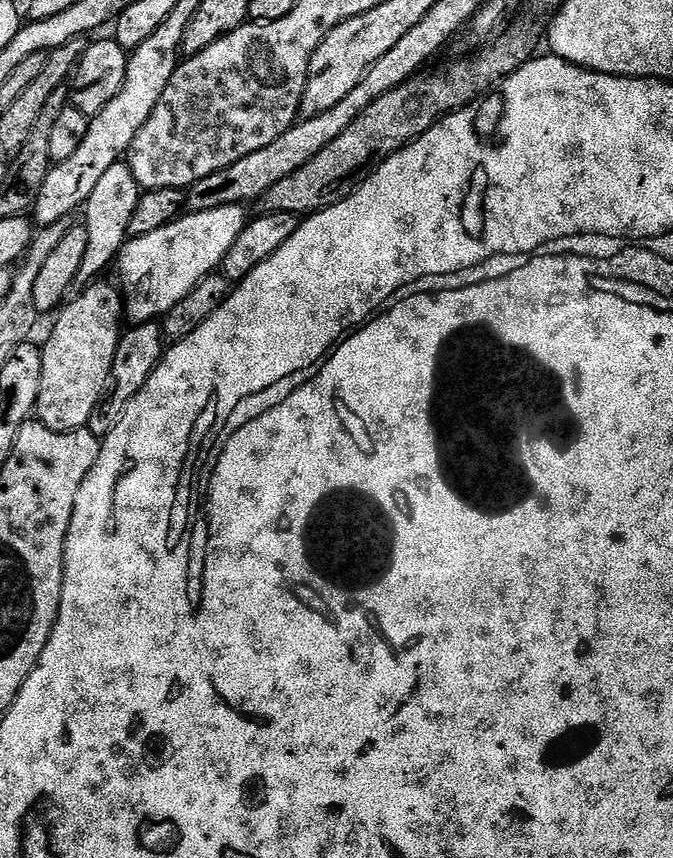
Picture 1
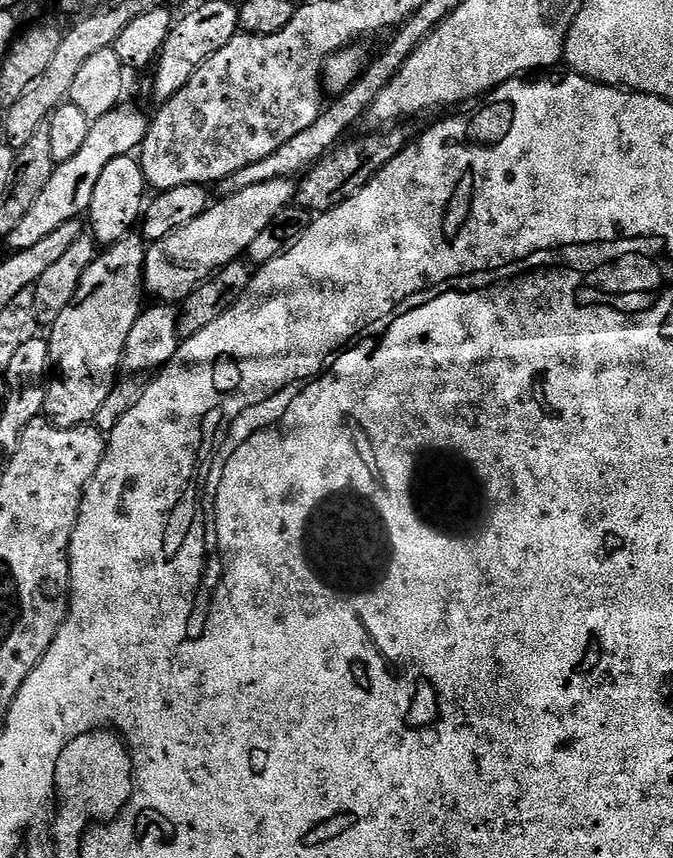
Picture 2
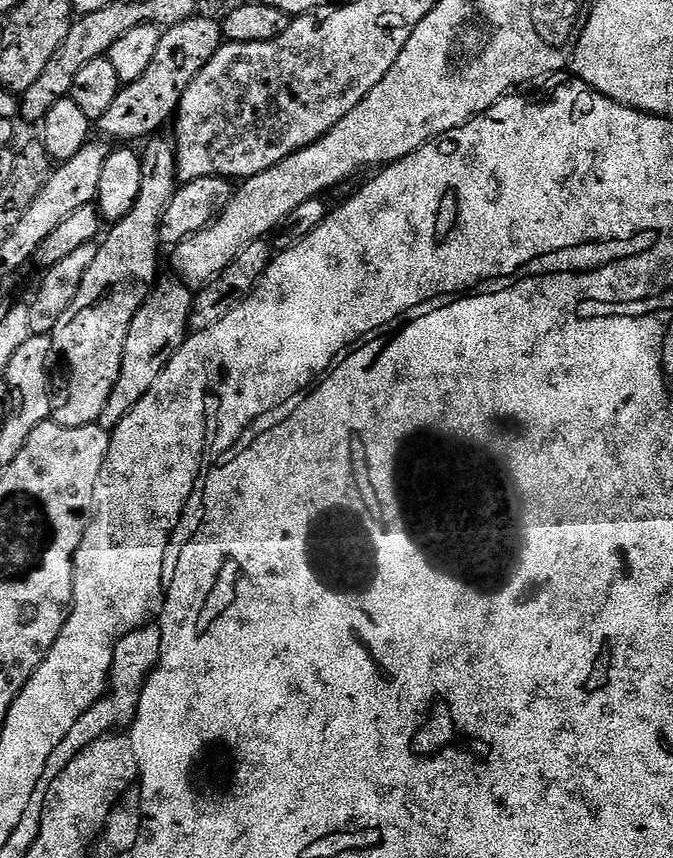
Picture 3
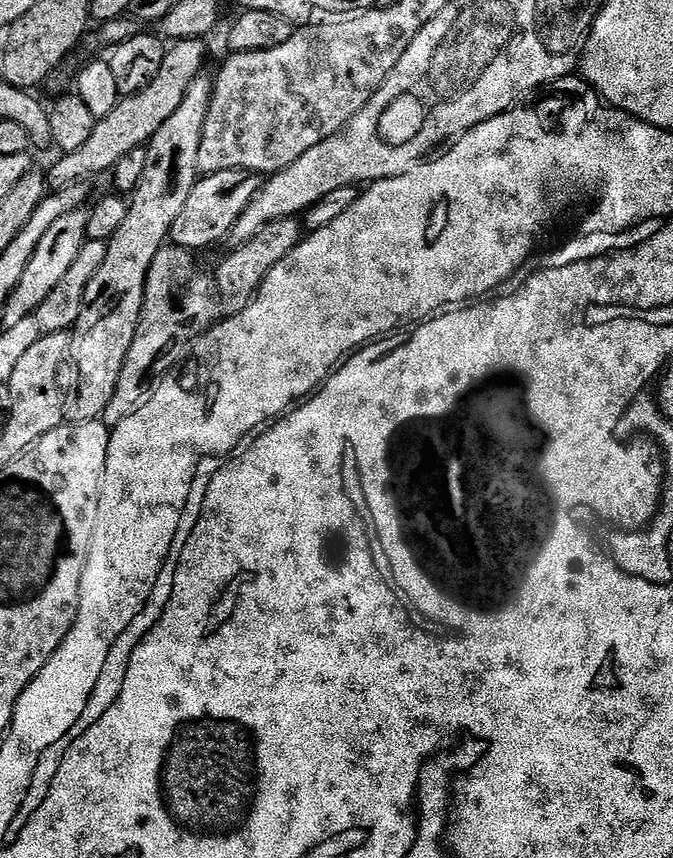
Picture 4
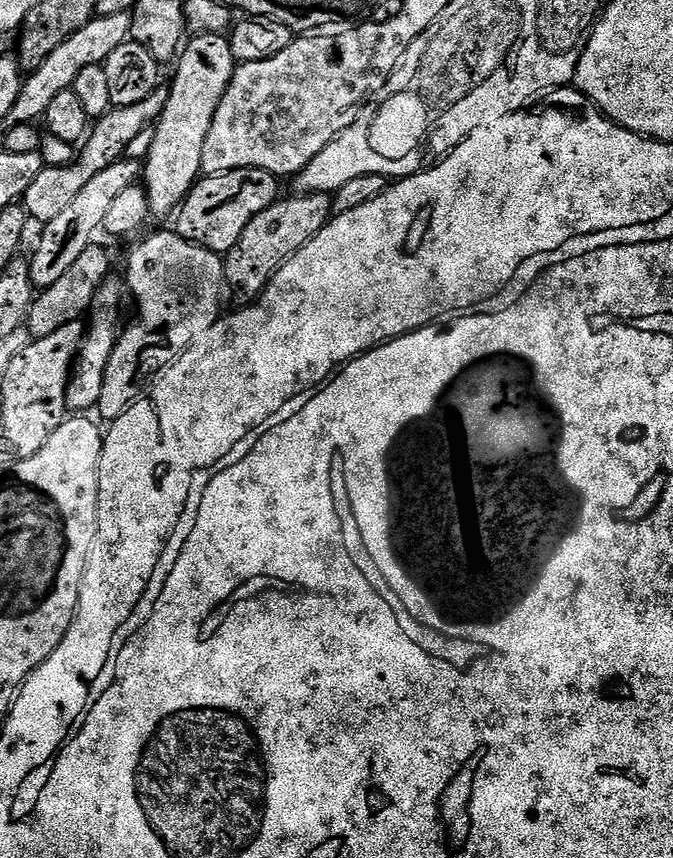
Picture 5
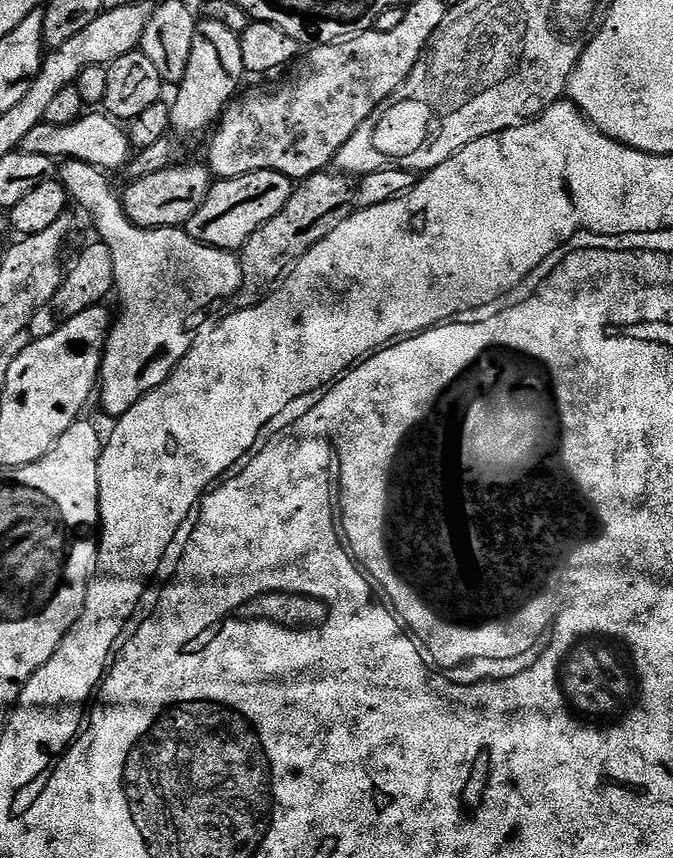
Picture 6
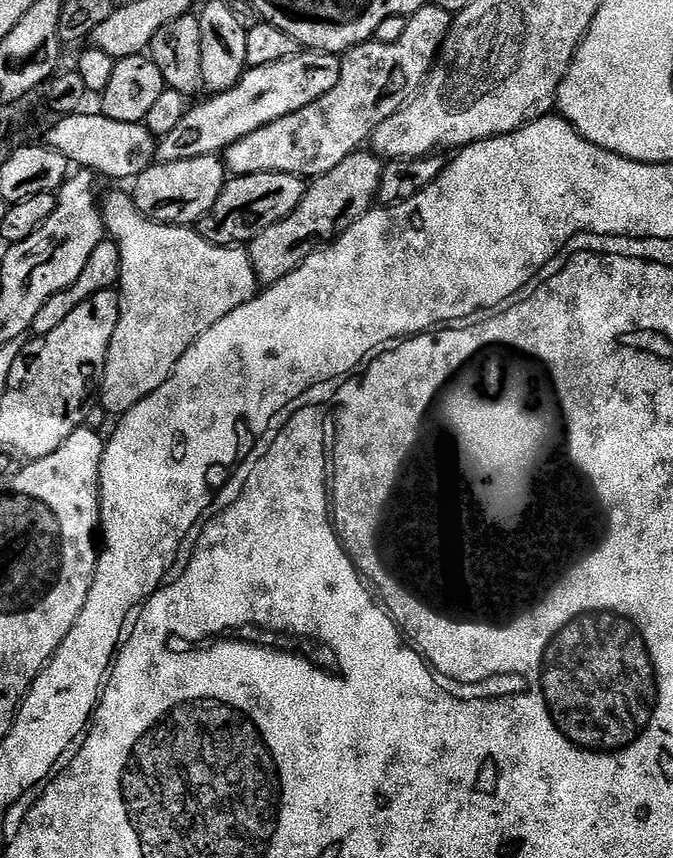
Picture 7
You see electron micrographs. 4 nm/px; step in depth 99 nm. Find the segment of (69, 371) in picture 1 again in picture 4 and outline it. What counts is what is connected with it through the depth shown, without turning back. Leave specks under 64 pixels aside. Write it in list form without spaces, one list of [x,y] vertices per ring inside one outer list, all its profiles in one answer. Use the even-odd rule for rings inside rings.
[[[201,74],[190,82],[178,110],[146,146],[146,170],[142,170],[138,186],[130,193],[128,213],[118,226],[118,234],[106,241],[106,262],[94,274],[94,282],[84,295],[80,317],[70,336],[70,360],[76,363],[80,375],[80,389],[70,400],[73,421],[101,419],[110,398],[114,398],[118,374],[122,374],[130,342],[138,330],[150,262],[171,237],[174,218],[178,218],[198,179],[198,146],[202,144],[202,126],[212,97],[212,80],[206,76]]]

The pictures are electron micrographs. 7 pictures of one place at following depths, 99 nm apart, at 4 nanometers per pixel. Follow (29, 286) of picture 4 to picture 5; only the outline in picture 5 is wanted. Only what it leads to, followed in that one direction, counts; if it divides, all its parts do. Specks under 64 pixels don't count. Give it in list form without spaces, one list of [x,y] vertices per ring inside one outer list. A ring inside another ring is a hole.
[[[125,158],[114,162],[114,166],[106,166],[102,174],[90,178],[90,182],[82,186],[78,198],[74,198],[74,202],[70,202],[70,206],[66,206],[66,210],[62,210],[62,214],[54,218],[54,222],[43,225],[41,232],[44,233],[41,234],[40,241],[37,242],[36,249],[28,260],[28,273],[32,279],[33,289],[54,286],[54,282],[58,282],[58,278],[66,274],[66,269],[78,259],[82,250],[86,250],[86,246],[90,246],[97,239],[96,231],[99,233],[103,229],[104,219],[114,203],[114,198],[118,198],[122,190],[137,183],[141,176],[141,161]]]

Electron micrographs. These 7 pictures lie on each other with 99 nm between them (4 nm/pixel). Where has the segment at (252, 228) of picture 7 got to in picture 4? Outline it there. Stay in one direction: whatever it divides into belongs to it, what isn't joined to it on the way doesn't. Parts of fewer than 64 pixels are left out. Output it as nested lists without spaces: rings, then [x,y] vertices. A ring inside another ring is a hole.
[[[218,170],[209,176],[201,175],[194,190],[190,190],[190,198],[186,198],[178,218],[174,218],[171,243],[178,248],[197,250],[212,248],[219,240],[227,241],[232,235],[232,227],[238,218],[242,218],[242,210],[246,210],[259,194],[261,183],[261,173],[250,170]]]

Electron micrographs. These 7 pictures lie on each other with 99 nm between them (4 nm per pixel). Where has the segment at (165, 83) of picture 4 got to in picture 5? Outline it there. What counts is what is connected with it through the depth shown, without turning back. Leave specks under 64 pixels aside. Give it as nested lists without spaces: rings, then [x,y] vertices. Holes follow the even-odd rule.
[[[157,90],[154,94],[150,94],[150,98],[146,98],[142,102],[134,102],[134,106],[112,108],[107,116],[99,117],[91,125],[86,139],[79,145],[76,158],[71,164],[63,164],[57,168],[46,166],[42,170],[42,174],[38,174],[38,178],[34,178],[34,182],[30,182],[30,190],[26,190],[22,201],[29,217],[35,223],[37,220],[37,225],[40,226],[54,222],[54,218],[58,218],[58,214],[62,214],[62,210],[66,210],[66,206],[70,206],[70,202],[74,202],[74,198],[78,198],[82,186],[86,186],[86,182],[90,182],[90,178],[102,174],[102,170],[106,170],[106,166],[114,166],[114,162],[125,159],[132,139],[138,134],[142,134],[142,130],[155,125],[167,101],[167,91]]]

